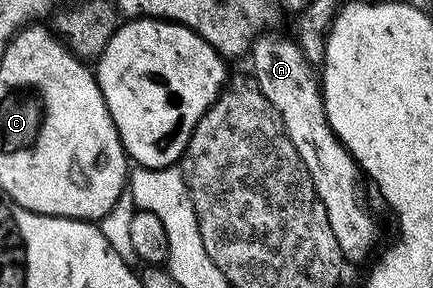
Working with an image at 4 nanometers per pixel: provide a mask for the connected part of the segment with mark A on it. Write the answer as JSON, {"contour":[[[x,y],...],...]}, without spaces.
{"contour":[[[259,36],[258,40],[250,46],[248,60],[254,68],[253,79],[268,99],[268,103],[272,103],[272,107],[280,115],[288,139],[292,139],[292,147],[296,147],[304,167],[308,167],[312,187],[320,203],[324,203],[324,211],[328,211],[328,224],[332,227],[332,235],[336,235],[336,243],[340,243],[343,258],[347,262],[362,261],[366,257],[366,252],[374,245],[374,221],[366,214],[366,209],[362,206],[362,193],[358,190],[358,177],[360,181],[358,164],[354,162],[354,157],[347,153],[341,141],[334,136],[330,124],[326,122],[326,112],[322,106],[322,87],[315,66],[303,55],[297,40],[290,38],[289,41],[286,37],[270,36]]]}

